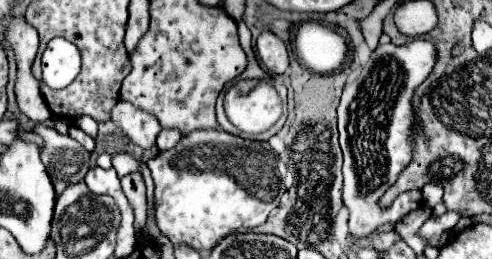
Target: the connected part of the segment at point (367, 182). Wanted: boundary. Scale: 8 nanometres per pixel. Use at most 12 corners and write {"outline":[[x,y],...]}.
{"outline":[[426,39],[378,45],[338,105],[350,233],[422,205],[380,197],[414,155]]}

